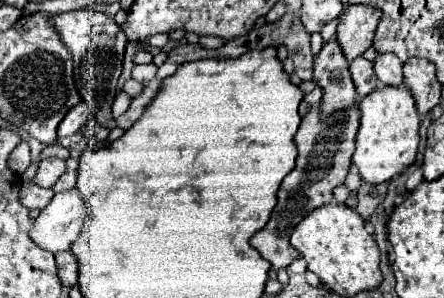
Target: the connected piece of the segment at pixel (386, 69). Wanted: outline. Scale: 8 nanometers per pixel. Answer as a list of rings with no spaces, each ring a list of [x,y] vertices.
[[[380,53],[374,61],[374,69],[378,79],[384,85],[400,85],[402,83],[402,61],[394,57],[394,53]]]

